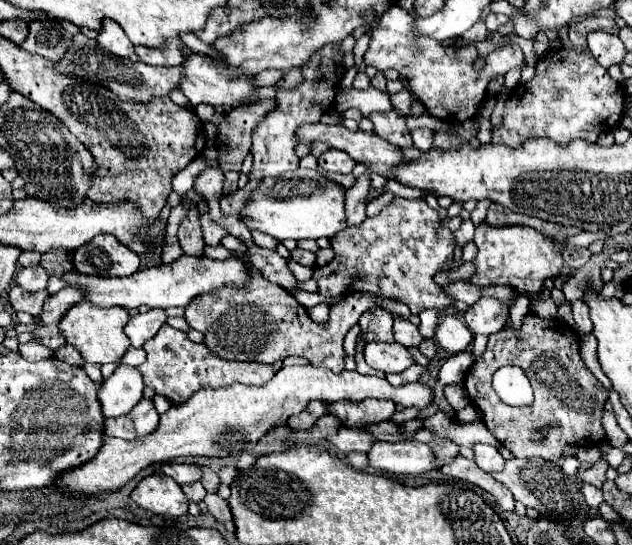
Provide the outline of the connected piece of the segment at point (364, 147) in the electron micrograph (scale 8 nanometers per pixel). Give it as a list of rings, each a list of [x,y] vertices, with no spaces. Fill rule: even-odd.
[[[312,123],[312,125],[302,125],[298,129],[298,143],[314,143],[314,141],[322,141],[326,145],[330,145],[332,149],[340,149],[346,151],[354,161],[358,163],[366,163],[370,167],[370,171],[380,173],[382,177],[392,177],[392,169],[404,161],[402,153],[398,147],[390,145],[388,141],[380,139],[376,133],[364,133],[364,131],[348,131],[344,125],[324,125],[324,123]]]

